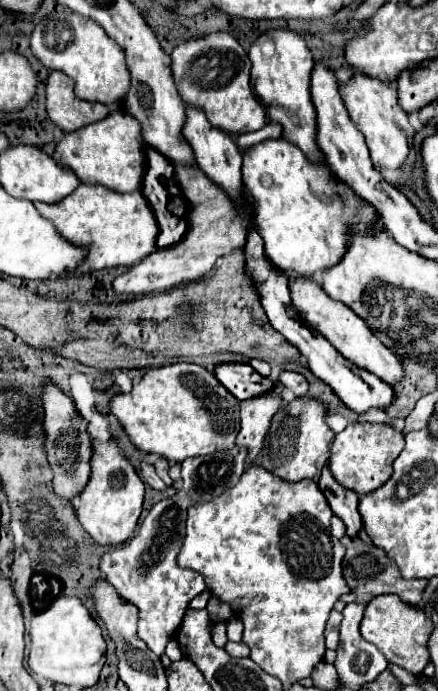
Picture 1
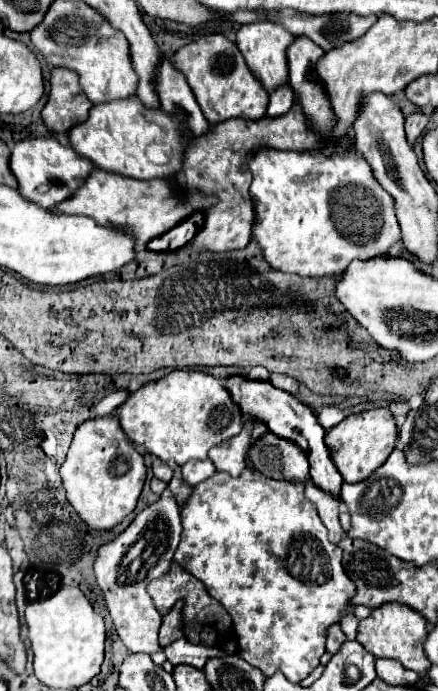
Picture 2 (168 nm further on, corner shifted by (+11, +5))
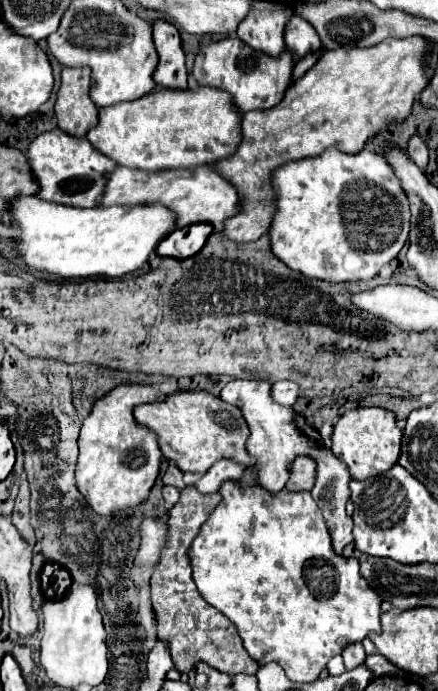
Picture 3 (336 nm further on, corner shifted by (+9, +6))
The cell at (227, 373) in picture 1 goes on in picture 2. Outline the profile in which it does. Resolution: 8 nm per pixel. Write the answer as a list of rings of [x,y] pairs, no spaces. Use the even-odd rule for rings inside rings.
[[[230,375],[230,377],[226,377],[226,389],[230,391],[234,403],[242,409],[244,415],[256,417],[258,421],[266,423],[266,427],[272,433],[298,443],[306,451],[306,455],[308,455],[308,461],[310,461],[310,479],[318,483],[316,487],[320,487],[326,493],[330,493],[336,499],[340,499],[342,477],[336,471],[334,463],[330,461],[328,447],[324,445],[324,433],[326,431],[316,421],[316,415],[314,415],[314,411],[308,405],[304,405],[302,401],[298,401],[294,395],[290,395],[290,393],[282,391],[282,389],[276,389],[270,381],[252,381],[252,379],[246,379],[244,375]]]

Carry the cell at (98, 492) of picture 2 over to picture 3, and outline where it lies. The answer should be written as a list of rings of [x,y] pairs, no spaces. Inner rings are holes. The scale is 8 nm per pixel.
[[[120,384],[102,396],[90,416],[82,424],[78,438],[80,458],[76,466],[78,490],[96,514],[112,514],[114,510],[126,510],[144,502],[150,488],[156,482],[162,464],[162,452],[154,430],[134,420],[134,408],[138,404],[162,402],[164,392],[148,384]]]

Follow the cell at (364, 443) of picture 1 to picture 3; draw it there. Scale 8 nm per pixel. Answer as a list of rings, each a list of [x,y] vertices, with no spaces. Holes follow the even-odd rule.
[[[356,408],[340,416],[332,434],[332,452],[348,464],[354,480],[366,480],[380,476],[398,462],[402,446],[402,430],[396,424],[396,416],[384,408]]]

